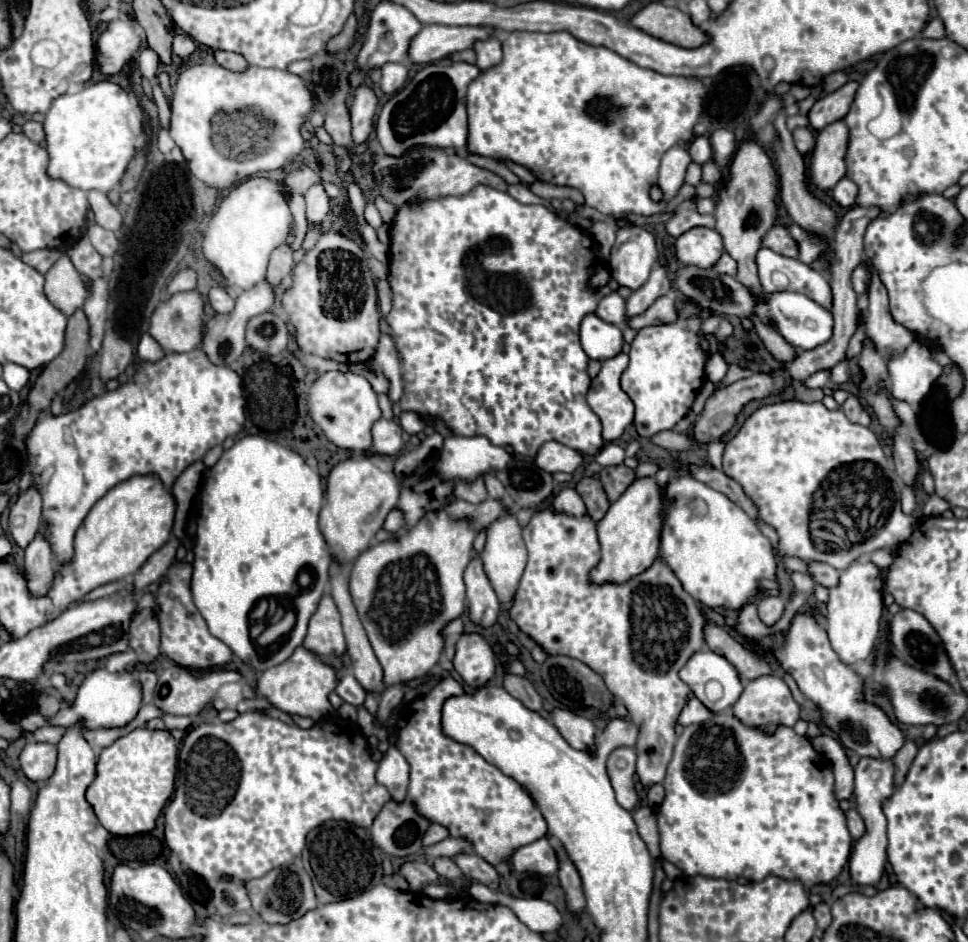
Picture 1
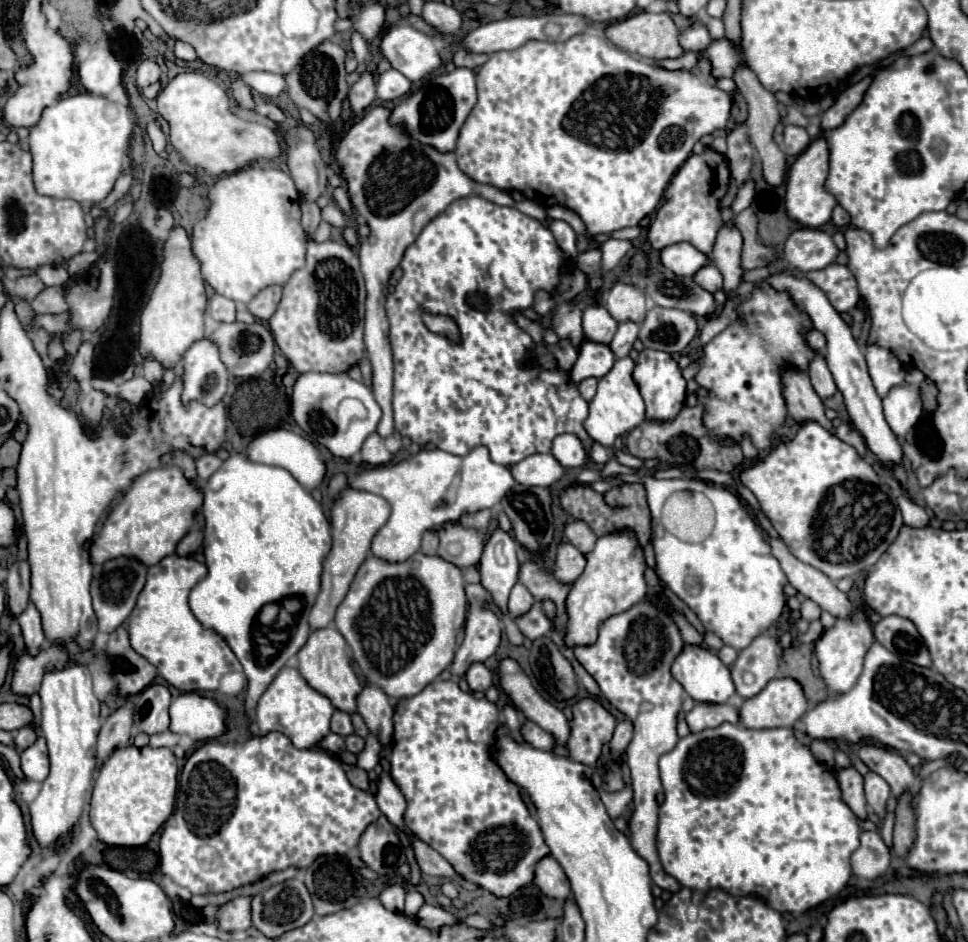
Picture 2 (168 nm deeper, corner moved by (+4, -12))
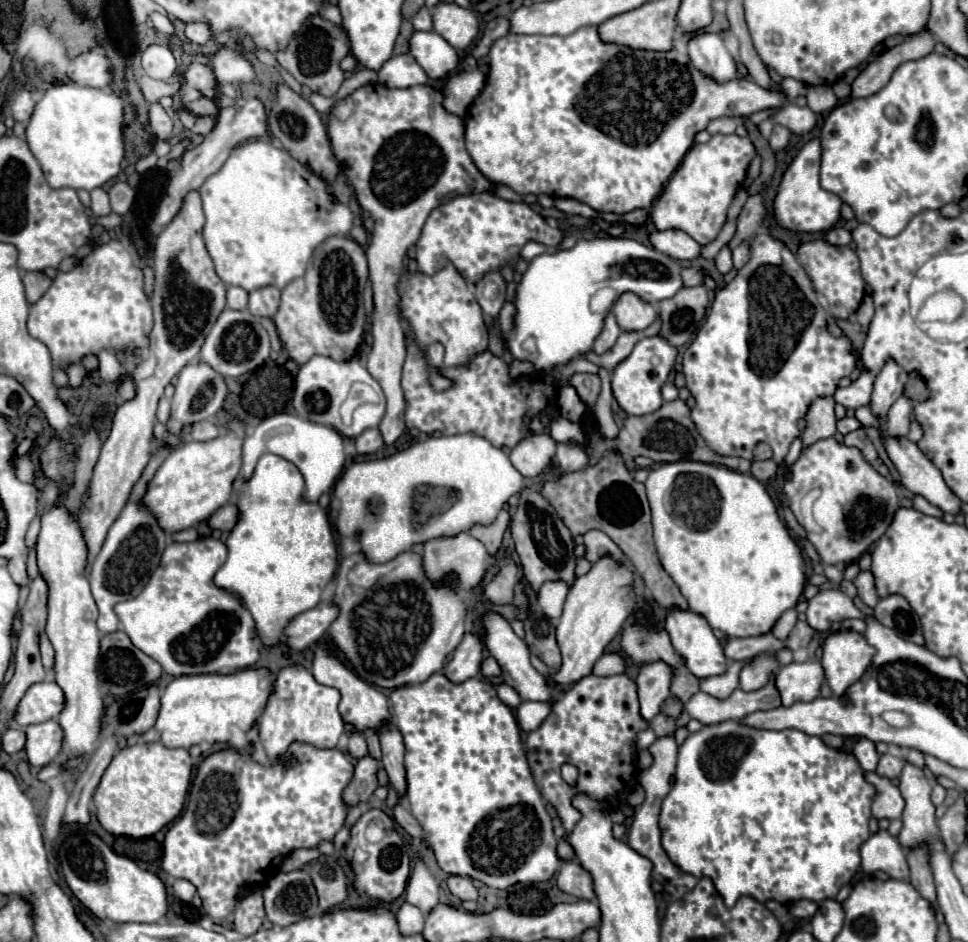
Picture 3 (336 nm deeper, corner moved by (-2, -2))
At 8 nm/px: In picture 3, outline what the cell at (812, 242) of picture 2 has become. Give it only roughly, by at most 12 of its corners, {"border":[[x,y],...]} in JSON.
{"border":[[844,227],[824,233],[830,245],[848,245],[852,237]]}

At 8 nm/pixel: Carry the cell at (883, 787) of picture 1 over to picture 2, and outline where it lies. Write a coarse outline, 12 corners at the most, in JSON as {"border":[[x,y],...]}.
{"border":[[874,771],[864,777],[866,803],[878,817],[886,815],[888,783]]}

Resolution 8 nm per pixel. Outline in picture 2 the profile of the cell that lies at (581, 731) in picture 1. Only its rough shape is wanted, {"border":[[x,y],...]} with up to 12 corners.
{"border":[[502,659],[500,687],[520,715],[564,745],[562,711],[534,689],[518,661]]}

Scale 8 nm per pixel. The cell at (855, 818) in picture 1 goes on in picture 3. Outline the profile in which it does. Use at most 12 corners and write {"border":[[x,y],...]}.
{"border":[[888,831],[860,845],[864,873],[908,881],[906,853]]}

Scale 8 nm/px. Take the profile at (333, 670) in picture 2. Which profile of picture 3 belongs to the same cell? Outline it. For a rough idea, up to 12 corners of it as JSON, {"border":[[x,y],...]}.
{"border":[[324,643],[312,675],[340,691],[340,715],[358,731],[392,719],[386,697]]}

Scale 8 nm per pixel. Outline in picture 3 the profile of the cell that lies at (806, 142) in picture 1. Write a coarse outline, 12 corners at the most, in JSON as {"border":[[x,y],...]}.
{"border":[[788,103],[774,115],[776,123],[796,135],[816,127],[810,107]]}

